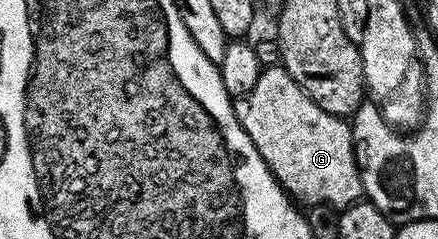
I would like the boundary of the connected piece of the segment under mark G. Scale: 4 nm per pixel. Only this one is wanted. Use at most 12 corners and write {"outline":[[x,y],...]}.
{"outline":[[283,65],[235,98],[289,198],[361,200],[351,124]]}

